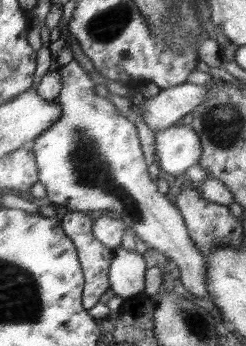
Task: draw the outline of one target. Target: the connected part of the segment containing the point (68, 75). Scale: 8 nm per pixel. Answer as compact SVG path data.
M75 59L60 69L60 82L62 89L56 98L61 107L61 116L31 144L35 164L38 166L38 181L46 188L46 202L62 205L69 212L107 209L117 213L120 219L124 219L123 222L136 235L138 241L144 241L150 249L160 251L176 263L184 289L202 299L213 299L205 286L207 285L205 280L207 265L204 264L206 258L190 239L179 209L166 198L166 195L158 192L157 182L150 178L149 166L144 161L134 121L122 116L107 97L96 94L96 84Z

